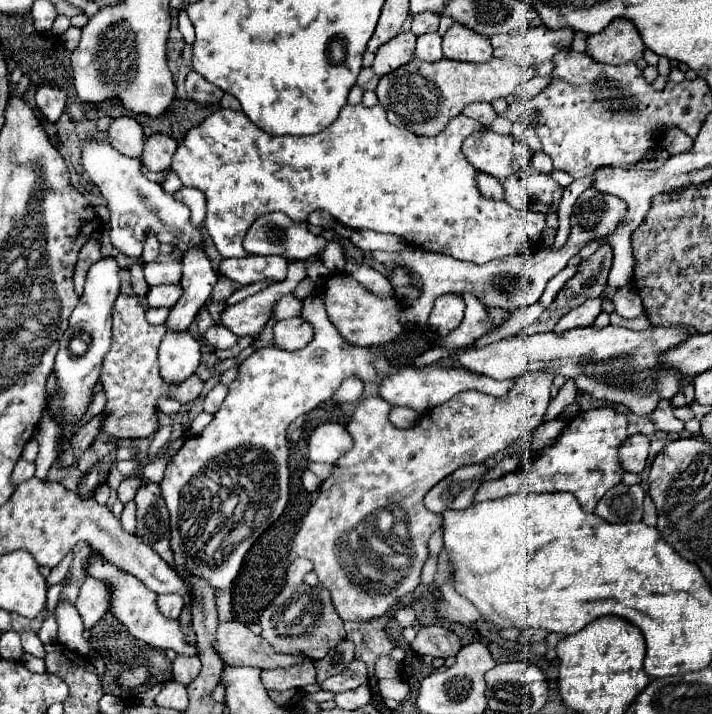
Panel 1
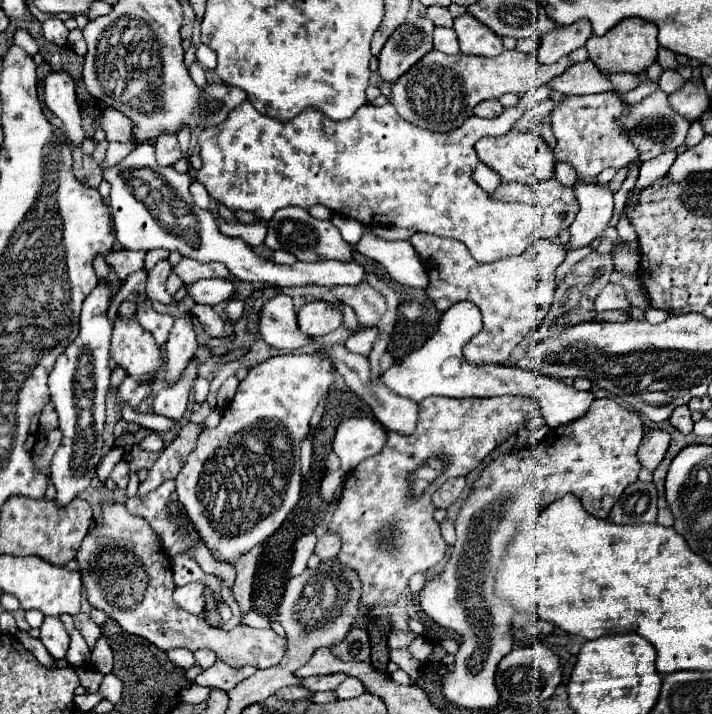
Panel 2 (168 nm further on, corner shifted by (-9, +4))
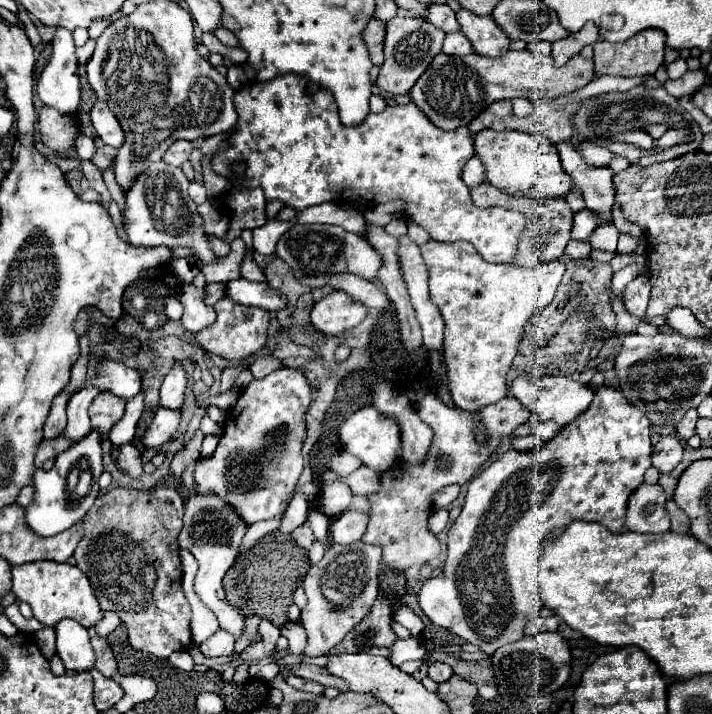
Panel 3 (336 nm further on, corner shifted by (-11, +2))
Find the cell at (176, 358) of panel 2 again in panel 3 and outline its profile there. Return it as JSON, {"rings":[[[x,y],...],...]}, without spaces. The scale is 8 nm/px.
{"rings":[[[174,363],[160,387],[160,405],[170,409],[180,409],[184,401],[184,391],[188,383],[188,373],[182,363]]]}

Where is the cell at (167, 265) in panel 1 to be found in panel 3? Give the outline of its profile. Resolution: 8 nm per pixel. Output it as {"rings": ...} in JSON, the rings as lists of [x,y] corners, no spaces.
{"rings":[[[236,239],[232,241],[232,253],[228,257],[224,257],[224,261],[220,263],[212,263],[212,265],[202,265],[200,273],[204,275],[206,283],[226,283],[232,279],[240,277],[240,263],[244,259],[244,241]]]}

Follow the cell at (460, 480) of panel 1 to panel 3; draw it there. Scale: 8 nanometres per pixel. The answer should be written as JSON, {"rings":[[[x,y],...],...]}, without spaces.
{"rings":[[[448,485],[448,487],[440,489],[438,493],[434,493],[434,495],[432,495],[432,501],[434,501],[436,507],[448,507],[450,503],[456,501],[458,493],[460,493],[460,487],[458,487],[458,485]]]}

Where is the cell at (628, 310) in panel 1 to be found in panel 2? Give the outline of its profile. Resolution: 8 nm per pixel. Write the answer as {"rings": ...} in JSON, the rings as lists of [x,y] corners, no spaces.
{"rings":[[[648,307],[648,309],[644,311],[644,315],[646,315],[646,321],[648,321],[648,323],[662,323],[662,321],[666,321],[666,319],[670,317],[668,311],[654,309],[654,307]]]}

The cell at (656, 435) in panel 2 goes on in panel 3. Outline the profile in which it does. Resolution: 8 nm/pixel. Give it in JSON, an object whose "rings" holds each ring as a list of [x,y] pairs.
{"rings":[[[674,435],[662,437],[652,447],[652,467],[656,467],[660,473],[672,471],[680,463],[680,459],[682,459],[682,443]]]}

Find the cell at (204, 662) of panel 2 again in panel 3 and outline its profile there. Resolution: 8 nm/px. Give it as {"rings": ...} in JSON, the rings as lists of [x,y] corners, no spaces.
{"rings":[[[216,631],[210,639],[200,645],[200,651],[206,657],[222,657],[234,651],[234,637],[228,631]]]}

